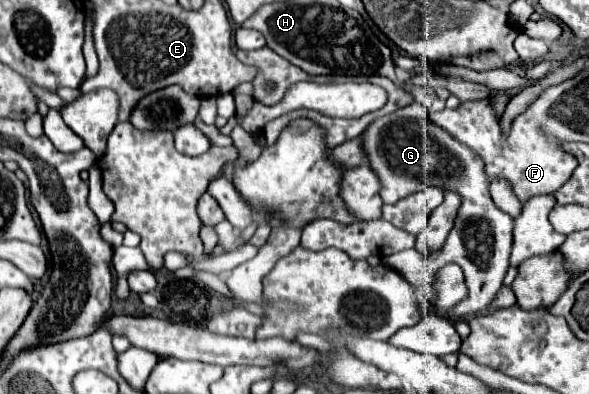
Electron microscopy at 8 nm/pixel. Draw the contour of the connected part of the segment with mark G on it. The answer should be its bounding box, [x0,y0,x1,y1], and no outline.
[362,104,514,318]

